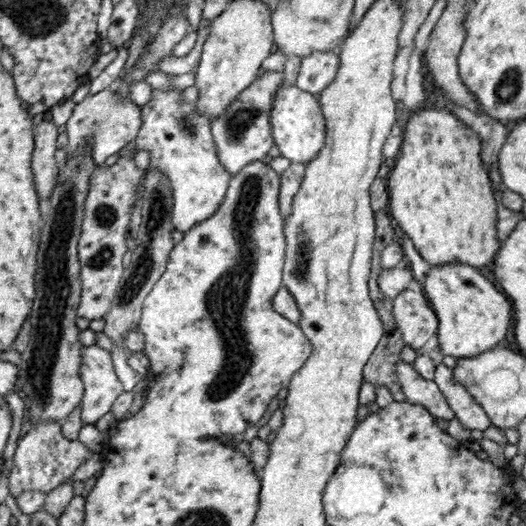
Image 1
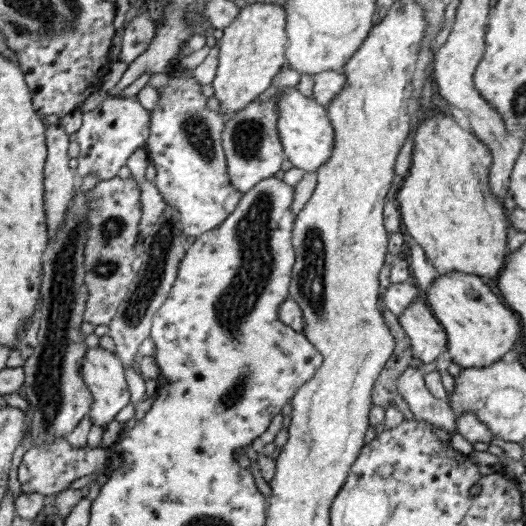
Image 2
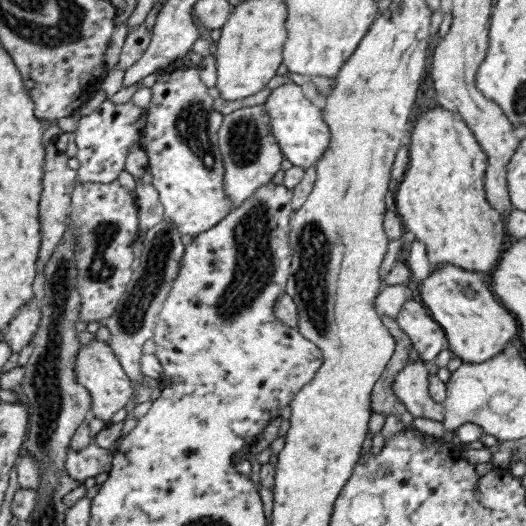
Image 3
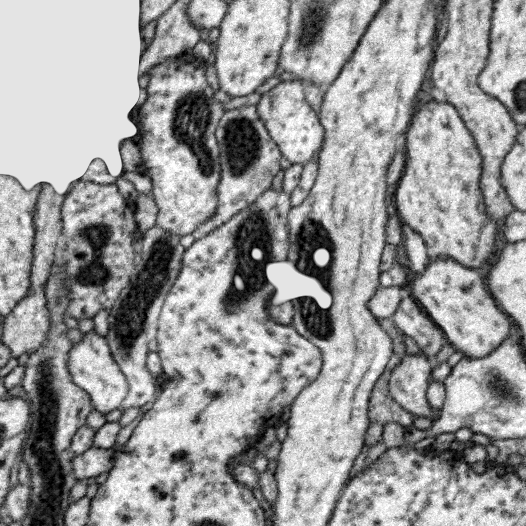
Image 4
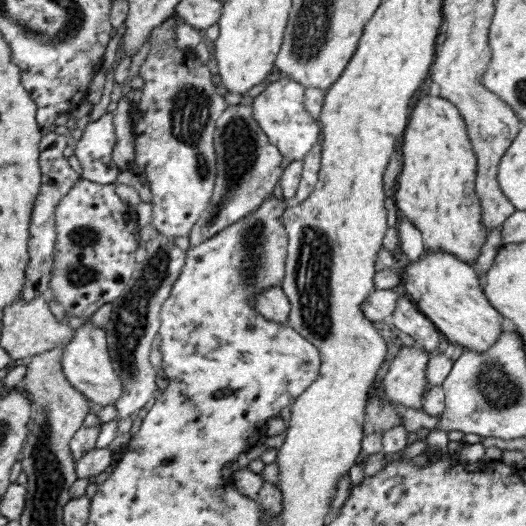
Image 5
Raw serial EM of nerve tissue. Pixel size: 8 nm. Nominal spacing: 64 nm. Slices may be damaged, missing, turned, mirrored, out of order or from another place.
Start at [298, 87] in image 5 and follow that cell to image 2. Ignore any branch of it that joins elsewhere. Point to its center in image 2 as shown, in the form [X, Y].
[305, 132]

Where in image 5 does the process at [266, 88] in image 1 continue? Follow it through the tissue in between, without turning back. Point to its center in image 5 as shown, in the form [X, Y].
[248, 166]

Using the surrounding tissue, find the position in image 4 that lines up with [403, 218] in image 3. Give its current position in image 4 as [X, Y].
[403, 218]

